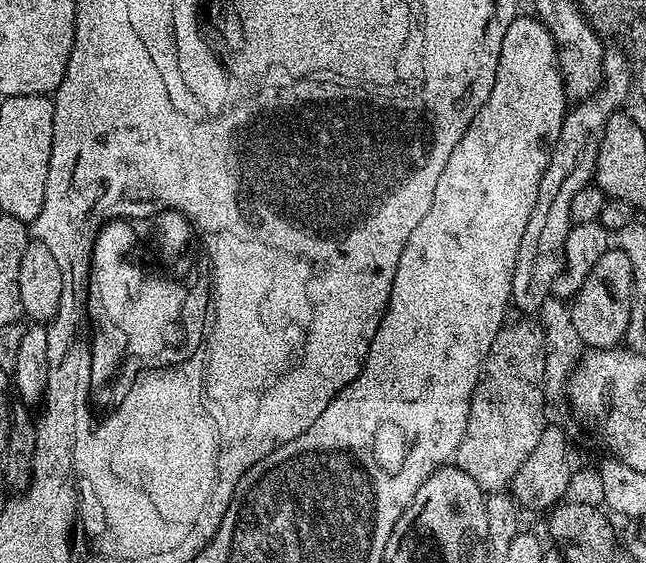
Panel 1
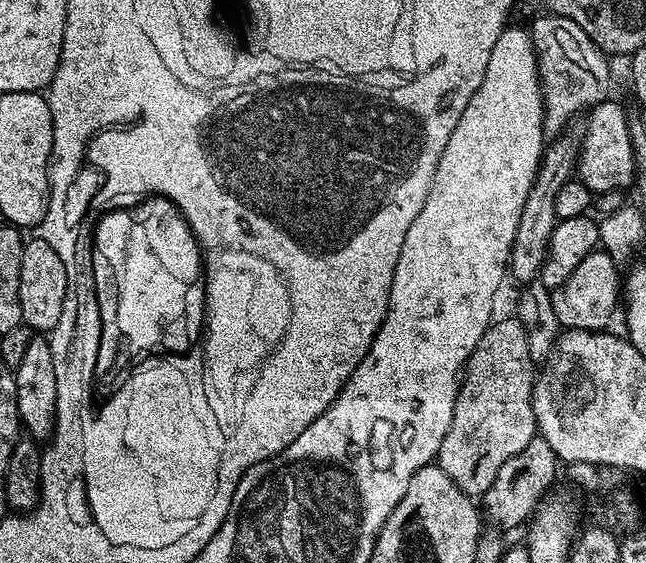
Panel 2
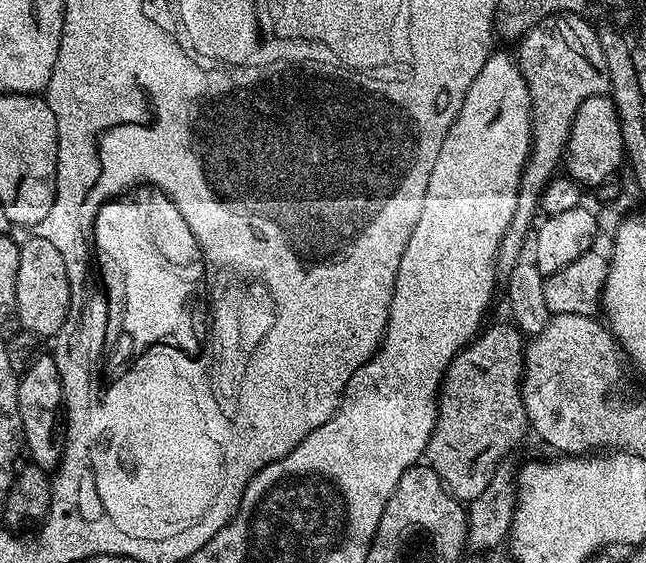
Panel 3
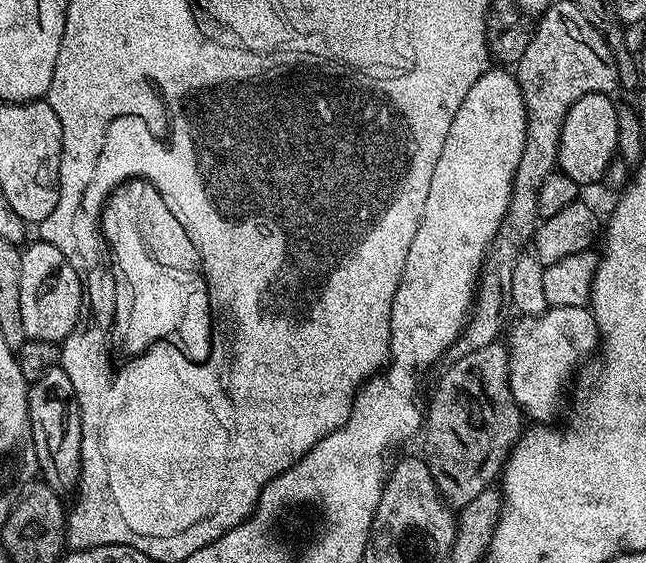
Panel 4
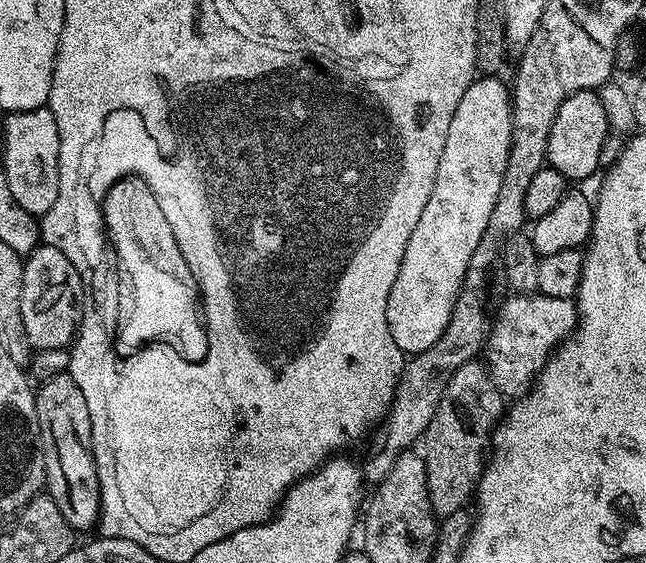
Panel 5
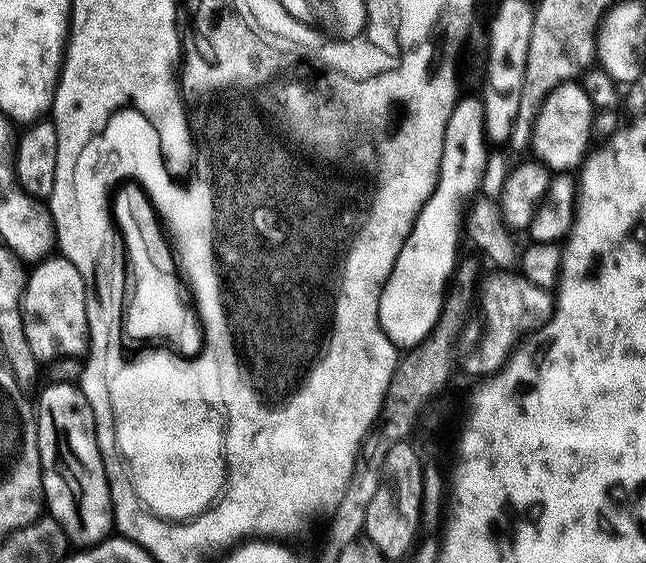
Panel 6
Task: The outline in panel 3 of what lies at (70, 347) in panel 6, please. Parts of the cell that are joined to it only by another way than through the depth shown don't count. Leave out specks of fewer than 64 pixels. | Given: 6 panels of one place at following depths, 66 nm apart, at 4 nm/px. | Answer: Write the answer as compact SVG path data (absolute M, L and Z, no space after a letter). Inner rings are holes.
M35 234L29 235L28 241L20 244L18 258L18 318L23 331L32 332L39 338L52 338L66 322L67 310L73 307L74 297L70 290L70 278L66 274L66 262L62 262L62 254L46 238Z

